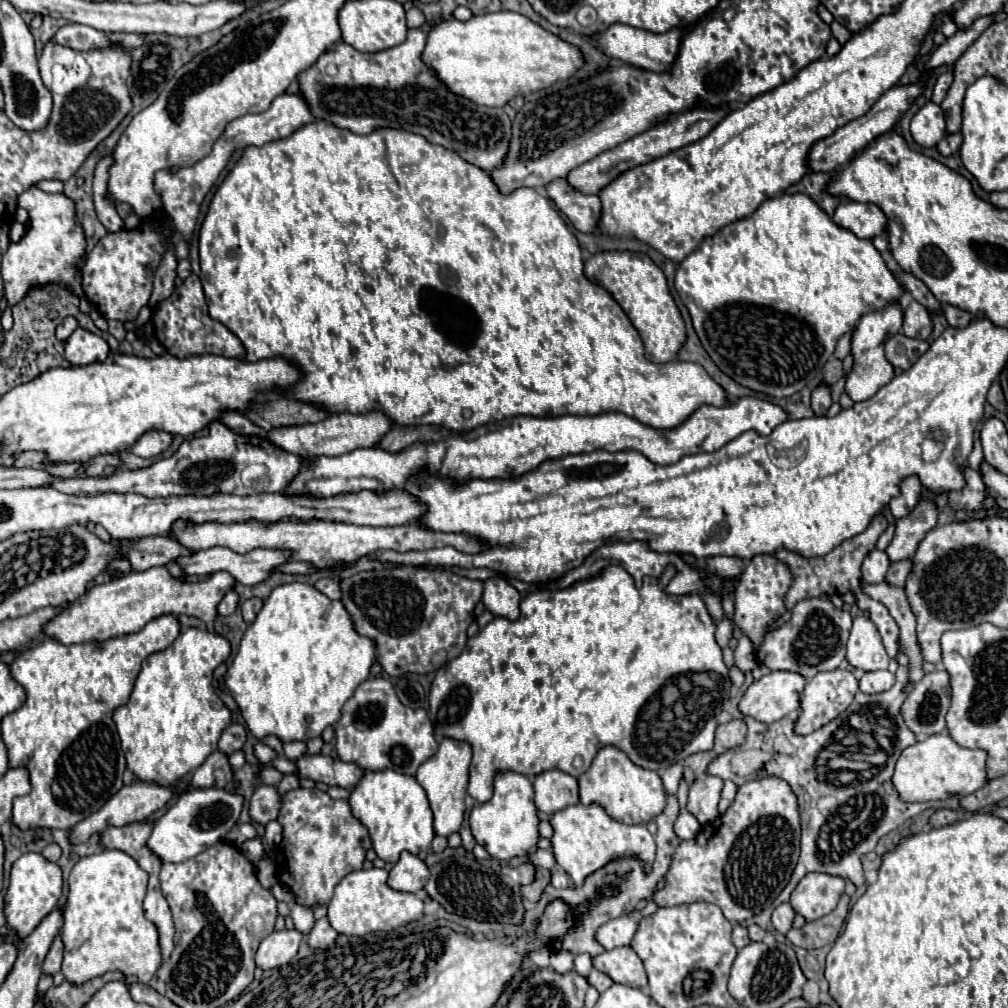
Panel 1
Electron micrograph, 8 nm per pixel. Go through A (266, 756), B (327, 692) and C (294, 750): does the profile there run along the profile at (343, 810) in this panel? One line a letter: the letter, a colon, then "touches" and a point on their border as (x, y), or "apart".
A: apart
B: apart
C: apart

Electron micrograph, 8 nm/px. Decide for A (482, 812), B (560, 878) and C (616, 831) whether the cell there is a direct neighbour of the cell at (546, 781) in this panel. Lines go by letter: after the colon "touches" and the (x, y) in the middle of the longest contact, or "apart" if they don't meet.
A: touches (533, 794)
B: apart
C: touches (564, 807)

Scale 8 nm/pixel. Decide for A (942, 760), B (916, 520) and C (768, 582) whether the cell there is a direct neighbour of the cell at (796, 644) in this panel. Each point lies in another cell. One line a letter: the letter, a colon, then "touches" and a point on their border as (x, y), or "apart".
A: apart
B: apart
C: touches (762, 638)

